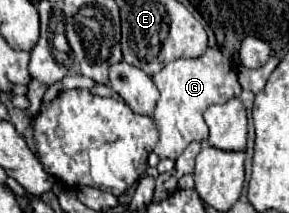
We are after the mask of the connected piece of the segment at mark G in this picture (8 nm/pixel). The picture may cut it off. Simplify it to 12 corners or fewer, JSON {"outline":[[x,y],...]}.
{"outline":[[219,48],[165,64],[155,154],[177,158],[209,128],[203,112],[241,94]]}

